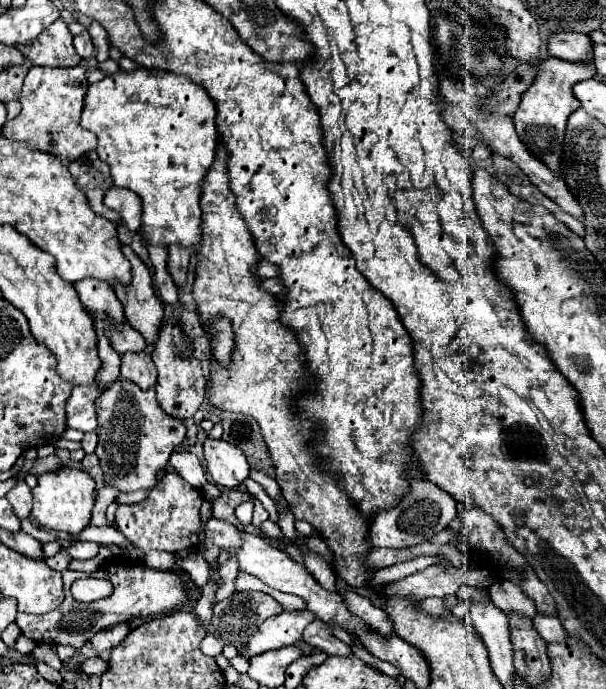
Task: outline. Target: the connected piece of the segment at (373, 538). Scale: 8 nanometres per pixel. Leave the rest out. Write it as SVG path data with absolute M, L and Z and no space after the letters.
M412 477L412 491L408 493L408 497L404 497L398 507L380 511L376 515L368 531L368 543L372 547L396 547L396 549L412 547L428 541L438 531L444 531L454 517L456 517L456 503L448 493L444 493L434 483L428 483L420 477Z

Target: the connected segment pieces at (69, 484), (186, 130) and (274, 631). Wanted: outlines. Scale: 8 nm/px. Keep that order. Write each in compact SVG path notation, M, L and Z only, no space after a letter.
M60 467L38 477L38 485L32 489L32 517L50 531L80 533L90 523L90 513L94 507L94 479L82 469Z
M138 67L132 73L116 73L92 83L82 113L84 129L96 133L98 147L96 153L102 161L110 165L114 185L128 187L142 199L142 239L152 245L172 245L178 243L184 249L194 249L202 241L202 211L200 193L202 181L216 159L218 149L218 129L214 125L216 109L208 93L188 77L172 75L160 69Z
M310 609L302 611L282 611L270 619L266 619L258 631L244 645L244 657L252 657L270 649L280 649L286 645L294 645L308 623L312 623L316 615Z

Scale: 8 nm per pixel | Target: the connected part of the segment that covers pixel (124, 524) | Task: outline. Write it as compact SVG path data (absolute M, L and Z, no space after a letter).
M166 473L156 489L140 503L134 505L118 505L116 509L116 525L124 533L128 541L132 541L142 551L162 549L176 553L178 549L196 547L196 533L200 527L200 507L202 493L186 483L178 473Z

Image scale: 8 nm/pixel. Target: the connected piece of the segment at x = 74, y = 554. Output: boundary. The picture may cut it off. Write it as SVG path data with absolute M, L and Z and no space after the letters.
M76 541L76 543L72 543L66 551L68 551L68 555L72 557L72 559L92 559L92 557L96 557L96 553L98 553L98 543L84 543L84 541Z

